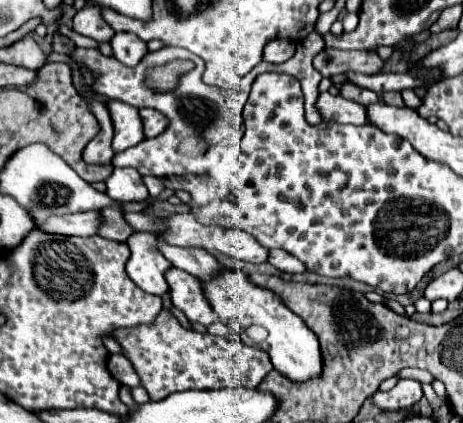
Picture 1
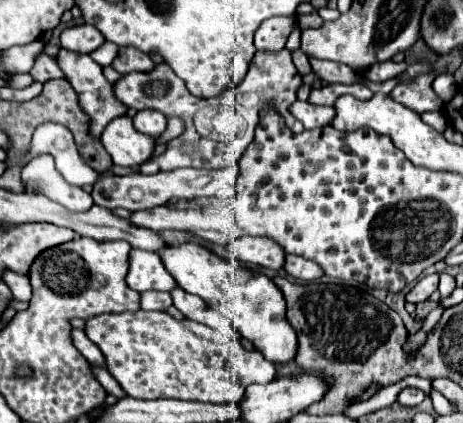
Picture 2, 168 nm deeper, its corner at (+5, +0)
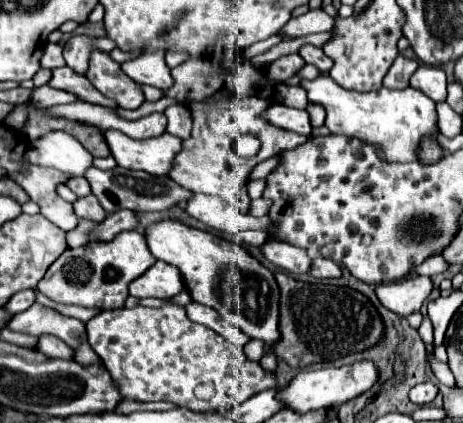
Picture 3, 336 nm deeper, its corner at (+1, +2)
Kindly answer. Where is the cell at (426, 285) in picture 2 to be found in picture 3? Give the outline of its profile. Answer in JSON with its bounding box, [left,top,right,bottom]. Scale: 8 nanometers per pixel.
[376,277,432,317]

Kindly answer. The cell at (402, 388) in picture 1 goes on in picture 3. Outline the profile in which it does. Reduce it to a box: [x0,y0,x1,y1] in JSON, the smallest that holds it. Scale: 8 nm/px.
[410,381,438,405]

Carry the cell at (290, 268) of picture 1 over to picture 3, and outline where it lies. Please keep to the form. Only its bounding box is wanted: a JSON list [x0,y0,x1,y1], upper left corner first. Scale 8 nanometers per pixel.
[310,257,342,279]

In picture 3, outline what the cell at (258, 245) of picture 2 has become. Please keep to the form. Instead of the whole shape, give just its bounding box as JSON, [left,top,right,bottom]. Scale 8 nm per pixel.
[260,241,312,275]

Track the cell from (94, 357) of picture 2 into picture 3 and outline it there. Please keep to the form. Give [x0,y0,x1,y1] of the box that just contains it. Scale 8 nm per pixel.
[6,303,86,349]

